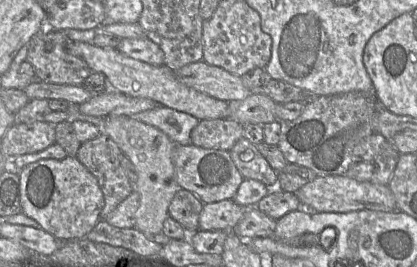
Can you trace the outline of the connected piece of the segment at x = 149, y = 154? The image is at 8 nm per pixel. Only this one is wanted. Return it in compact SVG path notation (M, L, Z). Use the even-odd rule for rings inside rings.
M113 116L103 119L102 132L107 134L131 161L137 171L134 190L140 195L135 228L148 238L162 233L164 221L169 217L168 208L175 194L182 189L176 181L173 151L177 146L158 128L129 116Z

